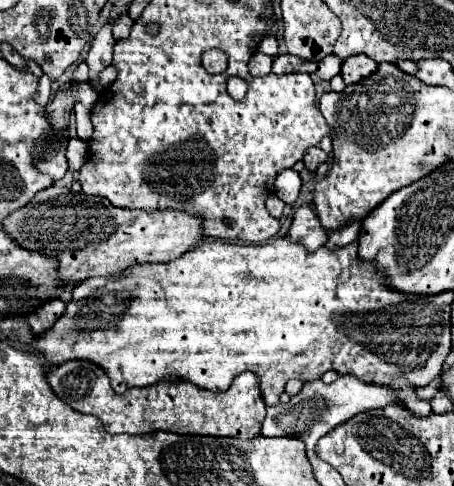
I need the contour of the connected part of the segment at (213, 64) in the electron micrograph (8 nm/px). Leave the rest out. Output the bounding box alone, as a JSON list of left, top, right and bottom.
[203,50,225,72]

